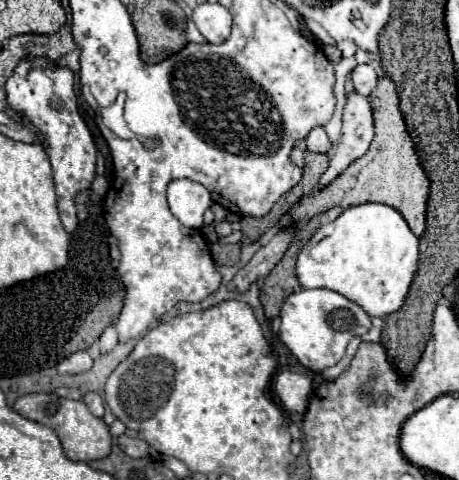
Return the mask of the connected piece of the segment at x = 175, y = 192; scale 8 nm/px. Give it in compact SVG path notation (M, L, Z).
M176 179L166 189L168 205L172 215L184 225L192 229L202 227L202 215L212 205L212 197L208 189L190 179Z

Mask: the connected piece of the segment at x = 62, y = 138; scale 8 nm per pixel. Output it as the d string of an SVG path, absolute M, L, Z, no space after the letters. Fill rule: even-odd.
M32 59L22 61L14 75L6 81L6 93L8 103L12 109L22 111L28 121L32 121L40 133L44 135L46 153L52 163L54 171L54 185L58 193L58 213L62 219L62 225L68 233L72 233L78 225L76 221L76 209L74 209L74 195L78 191L84 191L92 185L94 179L94 167L96 167L96 147L92 141L92 135L84 123L84 119L78 115L76 107L76 95L74 95L74 77L68 69L56 69L46 59ZM58 97L64 101L62 111L54 111L50 107L50 99Z

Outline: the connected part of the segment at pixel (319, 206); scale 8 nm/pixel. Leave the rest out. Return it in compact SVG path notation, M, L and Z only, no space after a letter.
M390 77L378 79L378 85L374 87L370 95L370 103L374 109L374 125L376 133L372 139L372 145L368 153L354 163L348 165L344 173L340 173L330 185L324 189L316 189L312 195L300 199L288 215L294 227L310 221L314 215L320 215L332 207L354 207L362 203L384 203L400 211L404 215L408 227L414 231L414 235L420 238L426 229L426 206L428 200L428 179L424 169L418 163L418 155L414 151L414 143L406 131L402 113L398 109L398 95L394 81Z

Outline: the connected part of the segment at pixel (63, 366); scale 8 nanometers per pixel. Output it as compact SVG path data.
M78 351L74 355L70 355L68 359L64 359L62 363L58 363L58 373L84 373L92 367L92 357L88 355L88 351Z

